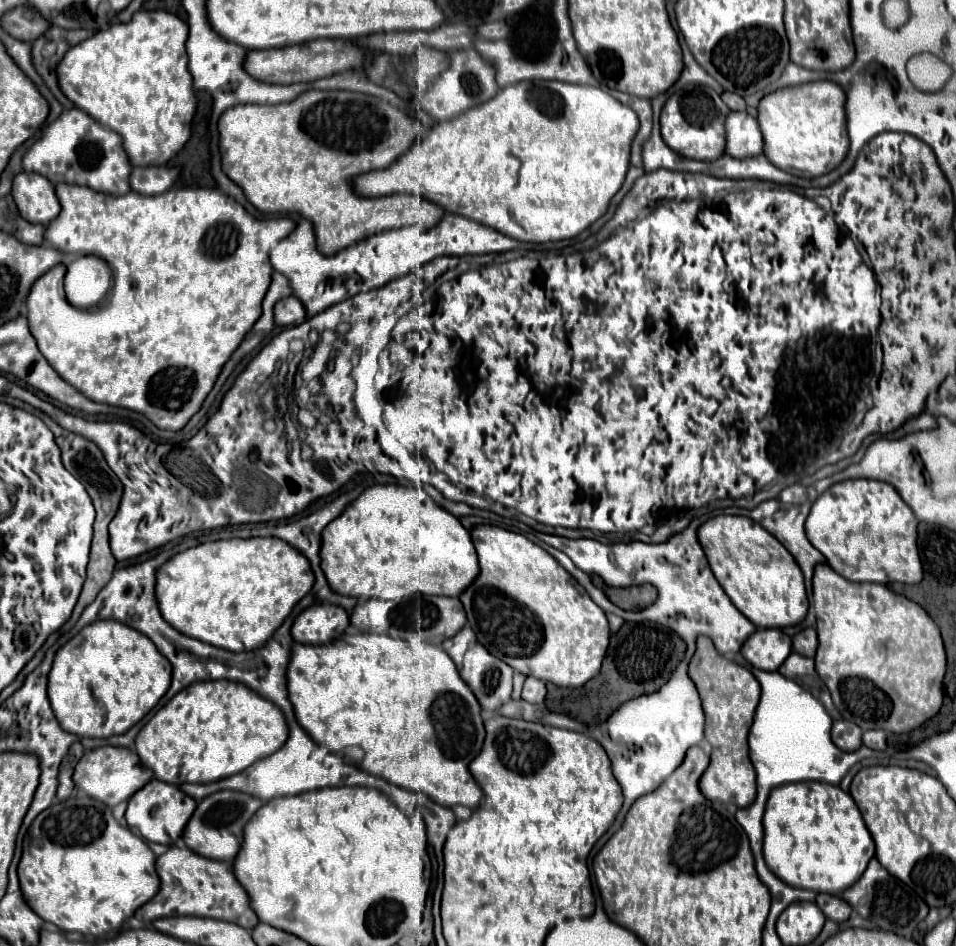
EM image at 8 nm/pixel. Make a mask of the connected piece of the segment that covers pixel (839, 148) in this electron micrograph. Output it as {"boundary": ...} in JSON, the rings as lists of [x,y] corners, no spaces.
{"boundary":[[[813,81],[807,85],[779,89],[759,103],[759,125],[765,137],[765,155],[779,169],[797,177],[819,177],[839,167],[847,157],[847,115],[845,93],[833,81]]]}

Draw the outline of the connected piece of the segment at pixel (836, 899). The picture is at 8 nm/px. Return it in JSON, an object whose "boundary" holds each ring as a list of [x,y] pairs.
{"boundary":[[[821,893],[821,895],[817,895],[817,905],[825,913],[825,917],[835,921],[835,923],[847,921],[851,911],[853,911],[851,905],[845,899],[841,899],[839,895],[825,895],[825,893]]]}

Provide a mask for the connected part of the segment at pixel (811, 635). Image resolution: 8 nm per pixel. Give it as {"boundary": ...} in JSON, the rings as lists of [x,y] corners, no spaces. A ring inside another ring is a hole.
{"boundary":[[[813,627],[799,631],[793,637],[793,651],[805,655],[805,657],[815,657],[817,651],[817,631]]]}

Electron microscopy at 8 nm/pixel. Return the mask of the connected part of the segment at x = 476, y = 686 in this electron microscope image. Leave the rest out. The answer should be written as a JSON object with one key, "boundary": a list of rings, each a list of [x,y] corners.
{"boundary":[[[465,625],[455,637],[445,639],[443,649],[455,661],[461,677],[473,689],[475,697],[479,699],[479,703],[481,703],[481,707],[485,711],[495,711],[495,709],[499,709],[501,705],[505,705],[511,699],[513,669],[507,663],[499,661],[497,657],[491,657],[491,653],[487,653],[487,649],[483,649],[483,645],[479,645],[479,641],[475,639],[475,633],[473,633],[473,629],[469,625]]]}

